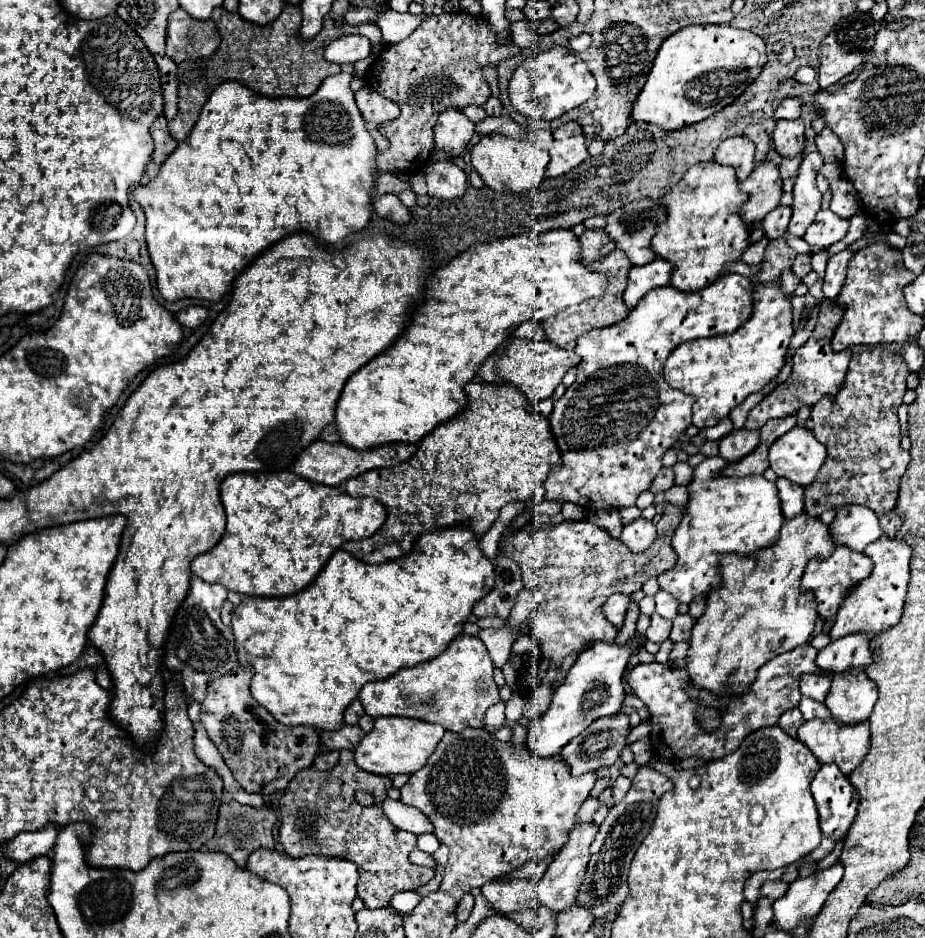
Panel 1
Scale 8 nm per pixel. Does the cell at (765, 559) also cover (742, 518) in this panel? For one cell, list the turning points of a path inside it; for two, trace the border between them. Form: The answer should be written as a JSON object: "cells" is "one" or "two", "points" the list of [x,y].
{"cells":"two","points":[[719,588],[722,587],[719,557],[727,553],[750,556],[754,552],[774,546],[778,542],[785,519]]}

